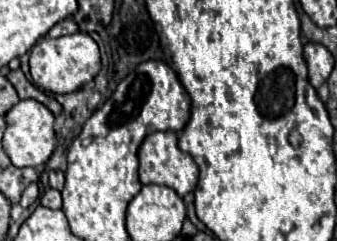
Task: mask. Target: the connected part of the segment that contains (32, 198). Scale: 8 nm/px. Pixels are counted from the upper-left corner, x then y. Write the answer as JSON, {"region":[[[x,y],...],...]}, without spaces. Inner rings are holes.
{"region":[[[36,182],[31,183],[22,193],[20,199],[20,205],[23,208],[28,208],[31,204],[33,204],[39,196],[39,189]]]}

